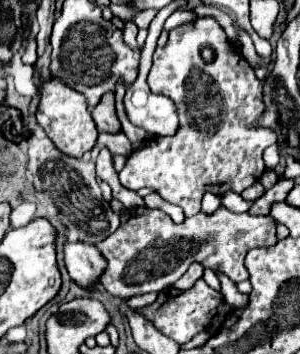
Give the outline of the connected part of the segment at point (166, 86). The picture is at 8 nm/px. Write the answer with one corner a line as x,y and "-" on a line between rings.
205,16
195,26
179,26
169,32
165,48
153,54
149,88
175,102
179,128
175,136
153,136
127,156
119,180
137,191
153,188
163,200
181,206
189,216
201,212
205,192
225,196
229,190
241,194
265,172
263,150
277,142
269,128
249,128
263,112
261,80
241,54
233,52
217,20

